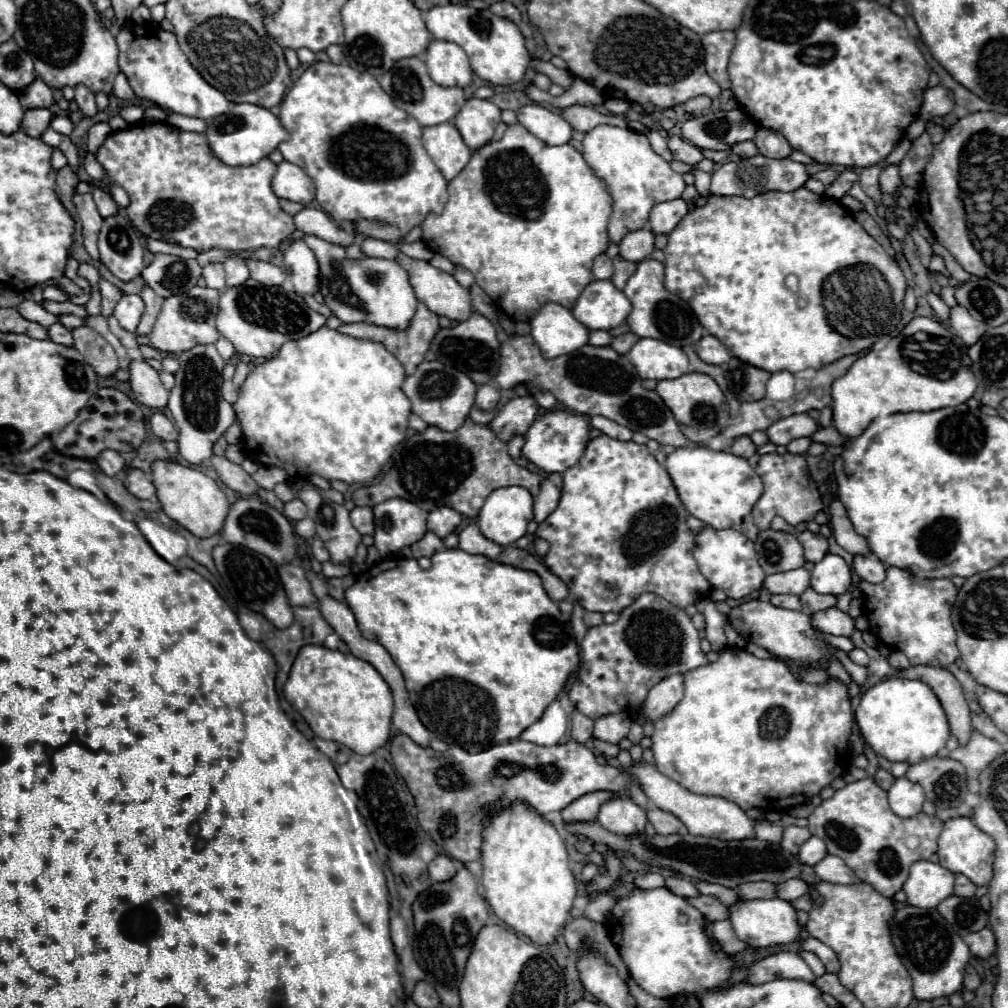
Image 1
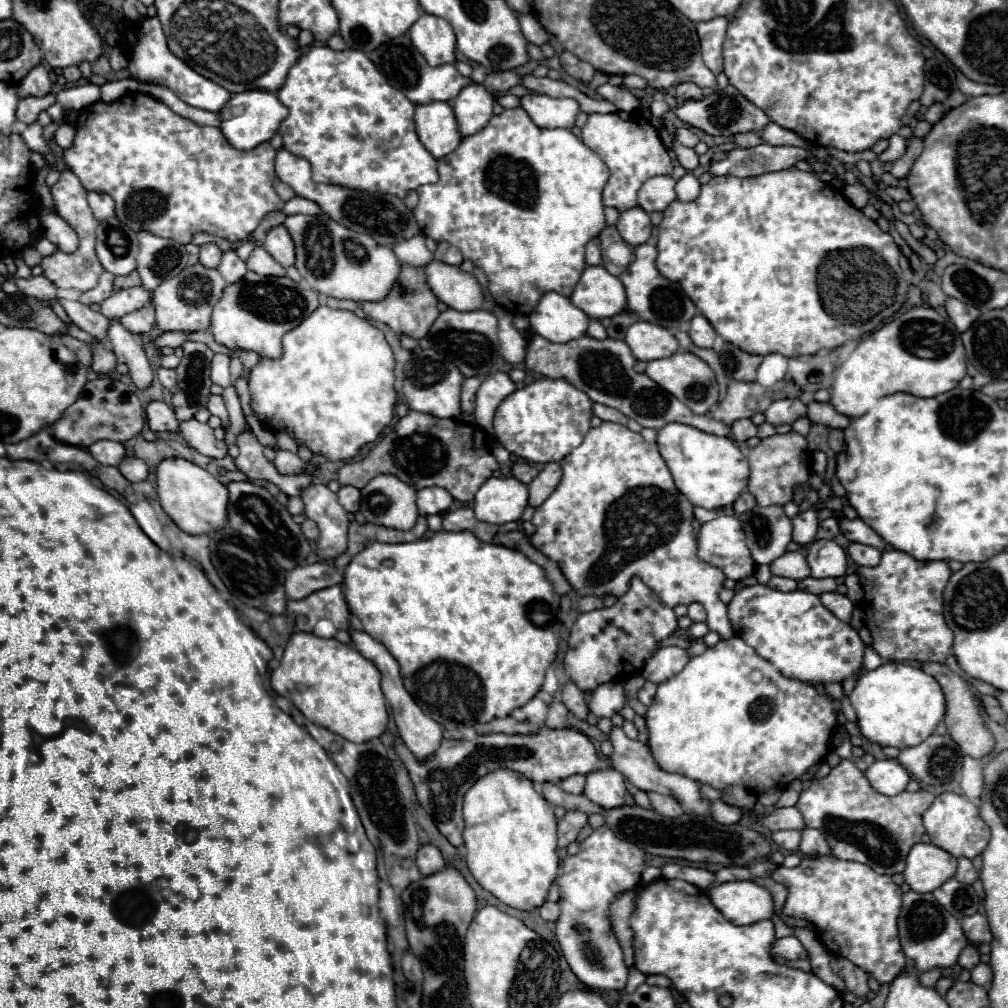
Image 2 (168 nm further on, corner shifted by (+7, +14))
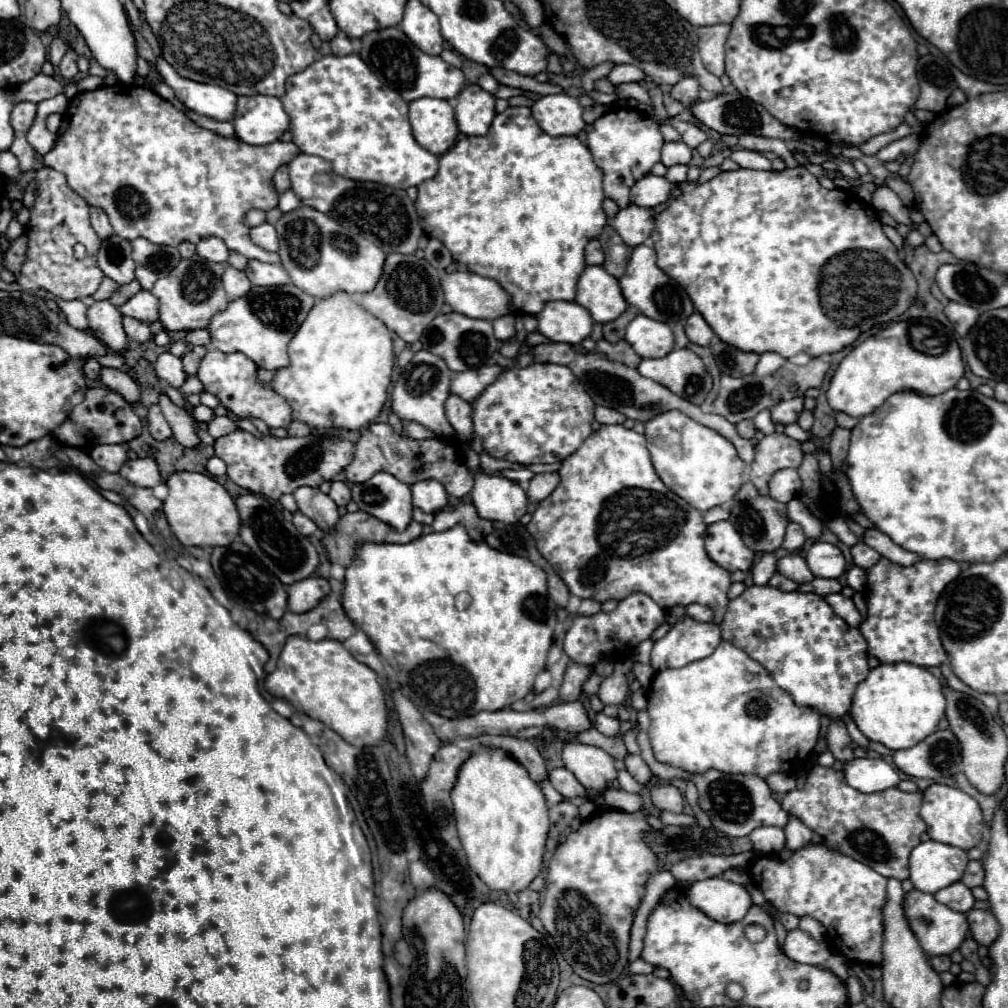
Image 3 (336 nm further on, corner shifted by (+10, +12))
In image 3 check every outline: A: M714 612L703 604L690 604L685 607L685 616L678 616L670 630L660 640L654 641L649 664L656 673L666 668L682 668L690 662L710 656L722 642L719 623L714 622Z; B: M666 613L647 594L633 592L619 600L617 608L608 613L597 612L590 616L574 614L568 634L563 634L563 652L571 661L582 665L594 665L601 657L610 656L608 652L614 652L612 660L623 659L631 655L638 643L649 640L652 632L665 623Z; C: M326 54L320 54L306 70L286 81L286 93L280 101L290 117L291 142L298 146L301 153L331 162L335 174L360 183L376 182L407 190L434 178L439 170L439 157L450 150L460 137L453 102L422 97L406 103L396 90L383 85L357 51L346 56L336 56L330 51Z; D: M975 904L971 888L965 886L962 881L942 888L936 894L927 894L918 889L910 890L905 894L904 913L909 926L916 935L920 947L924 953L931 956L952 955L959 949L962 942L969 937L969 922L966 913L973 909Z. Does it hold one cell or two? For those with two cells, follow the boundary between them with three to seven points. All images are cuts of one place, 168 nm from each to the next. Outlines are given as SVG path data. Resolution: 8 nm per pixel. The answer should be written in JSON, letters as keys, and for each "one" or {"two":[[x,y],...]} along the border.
{"A":{"two":[[685,614],[687,613],[695,620],[712,621]]},"B":"one","C":{"two":[[408,103],[408,121],[413,137],[423,147],[438,157]]},"D":{"two":[[932,895],[951,909],[965,913]]}}

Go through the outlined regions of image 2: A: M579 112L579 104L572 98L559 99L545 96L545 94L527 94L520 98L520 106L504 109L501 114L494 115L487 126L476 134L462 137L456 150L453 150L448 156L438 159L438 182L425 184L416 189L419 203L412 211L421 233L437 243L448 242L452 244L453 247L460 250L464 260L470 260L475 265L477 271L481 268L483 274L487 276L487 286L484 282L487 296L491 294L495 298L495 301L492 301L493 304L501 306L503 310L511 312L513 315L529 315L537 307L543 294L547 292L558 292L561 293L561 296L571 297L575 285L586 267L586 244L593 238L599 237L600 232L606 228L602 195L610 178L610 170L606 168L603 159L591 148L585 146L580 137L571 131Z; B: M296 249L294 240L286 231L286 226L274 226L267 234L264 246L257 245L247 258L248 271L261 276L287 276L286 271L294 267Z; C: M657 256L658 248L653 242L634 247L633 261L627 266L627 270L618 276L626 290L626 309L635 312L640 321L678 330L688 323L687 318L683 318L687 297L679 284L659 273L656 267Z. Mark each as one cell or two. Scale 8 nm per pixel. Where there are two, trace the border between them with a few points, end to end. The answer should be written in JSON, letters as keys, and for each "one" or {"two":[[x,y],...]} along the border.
{"A":{"two":[[520,105],[530,119],[540,127],[565,127],[570,129]]},"B":{"two":[[262,246],[274,259],[286,270]]},"C":"one"}

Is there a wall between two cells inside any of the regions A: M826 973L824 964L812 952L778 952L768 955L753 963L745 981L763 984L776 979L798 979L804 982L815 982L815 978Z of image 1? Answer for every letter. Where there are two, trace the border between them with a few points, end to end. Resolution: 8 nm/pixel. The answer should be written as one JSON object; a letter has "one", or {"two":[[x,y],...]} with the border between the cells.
{"A":{"two":[[798,952],[799,956],[816,977]]}}

